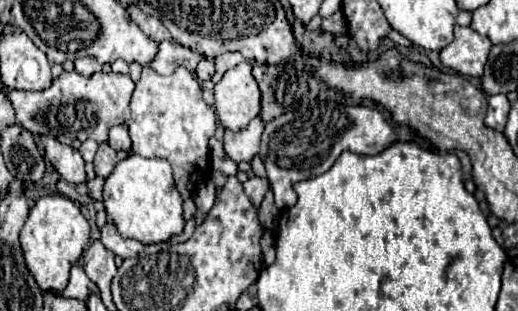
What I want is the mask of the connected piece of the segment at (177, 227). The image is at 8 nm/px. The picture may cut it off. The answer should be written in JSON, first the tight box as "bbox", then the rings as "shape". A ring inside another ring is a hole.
{"bbox":[103,153,183,245],"shape":[[[131,153],[127,159],[119,161],[111,175],[105,179],[103,185],[103,205],[107,211],[107,223],[113,223],[117,231],[125,239],[135,239],[145,245],[149,243],[161,243],[171,239],[173,235],[179,235],[183,231],[183,201],[179,191],[175,189],[173,177],[171,177],[171,165],[165,159],[147,159],[141,155]]]}

